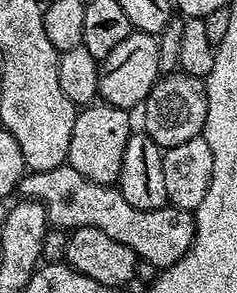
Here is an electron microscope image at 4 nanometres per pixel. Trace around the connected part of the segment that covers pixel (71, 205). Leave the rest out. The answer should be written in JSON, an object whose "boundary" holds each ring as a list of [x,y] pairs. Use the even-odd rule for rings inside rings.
{"boundary":[[[71,165],[53,167],[53,171],[28,172],[19,185],[18,192],[24,198],[41,203],[45,207],[48,222],[54,228],[70,231],[81,227],[97,227],[105,231],[117,243],[125,243],[139,261],[148,261],[159,270],[175,265],[195,242],[195,219],[190,209],[164,207],[145,211],[129,204],[117,187],[98,185],[85,179],[81,171],[73,171]]]}

